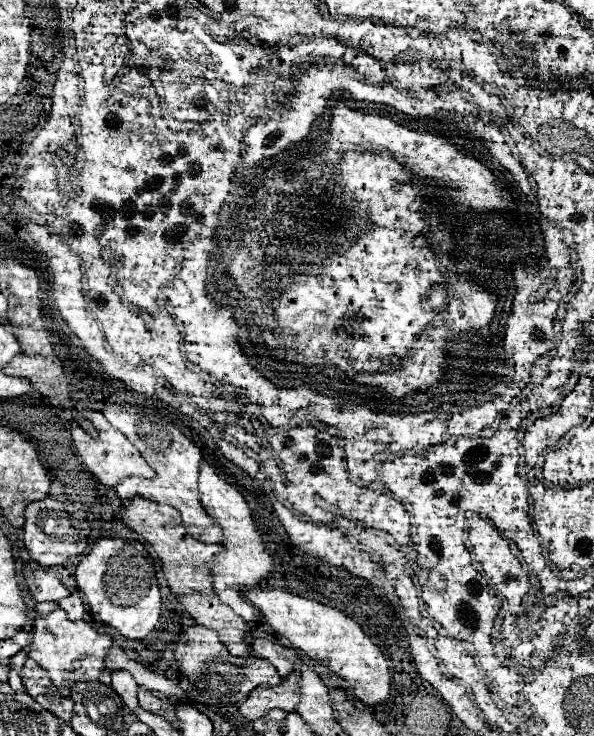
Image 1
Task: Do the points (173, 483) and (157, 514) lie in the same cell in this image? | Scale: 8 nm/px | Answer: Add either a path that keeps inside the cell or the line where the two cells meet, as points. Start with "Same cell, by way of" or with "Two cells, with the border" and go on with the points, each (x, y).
Two cells, with the border (124, 503), (132, 502), (136, 497), (143, 497), (162, 505), (172, 506), (179, 512), (180, 522), (184, 525), (185, 530), (194, 539), (204, 543)

